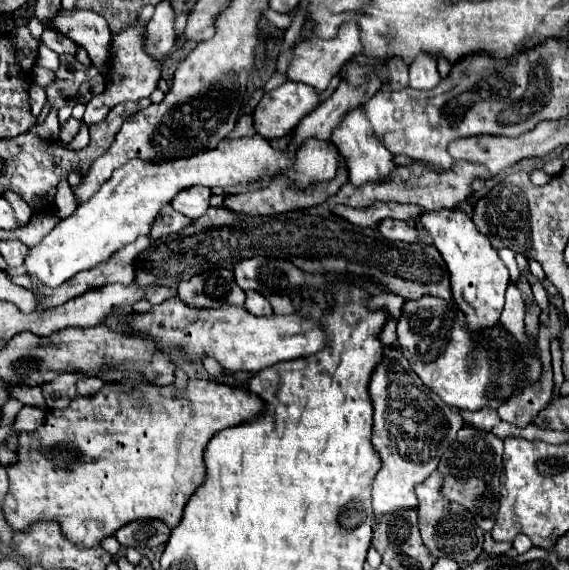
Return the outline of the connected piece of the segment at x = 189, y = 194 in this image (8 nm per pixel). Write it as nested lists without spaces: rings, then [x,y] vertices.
[[[192,186],[192,188],[178,192],[170,204],[176,212],[184,214],[190,220],[196,220],[196,218],[204,216],[204,212],[208,210],[208,206],[210,206],[208,200],[210,200],[210,188]]]

